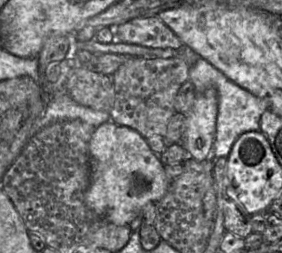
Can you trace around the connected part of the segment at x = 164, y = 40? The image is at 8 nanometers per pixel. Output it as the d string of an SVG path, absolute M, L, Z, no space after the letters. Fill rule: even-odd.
M158 16L135 18L116 26L115 38L121 43L154 49L182 50L184 44Z

